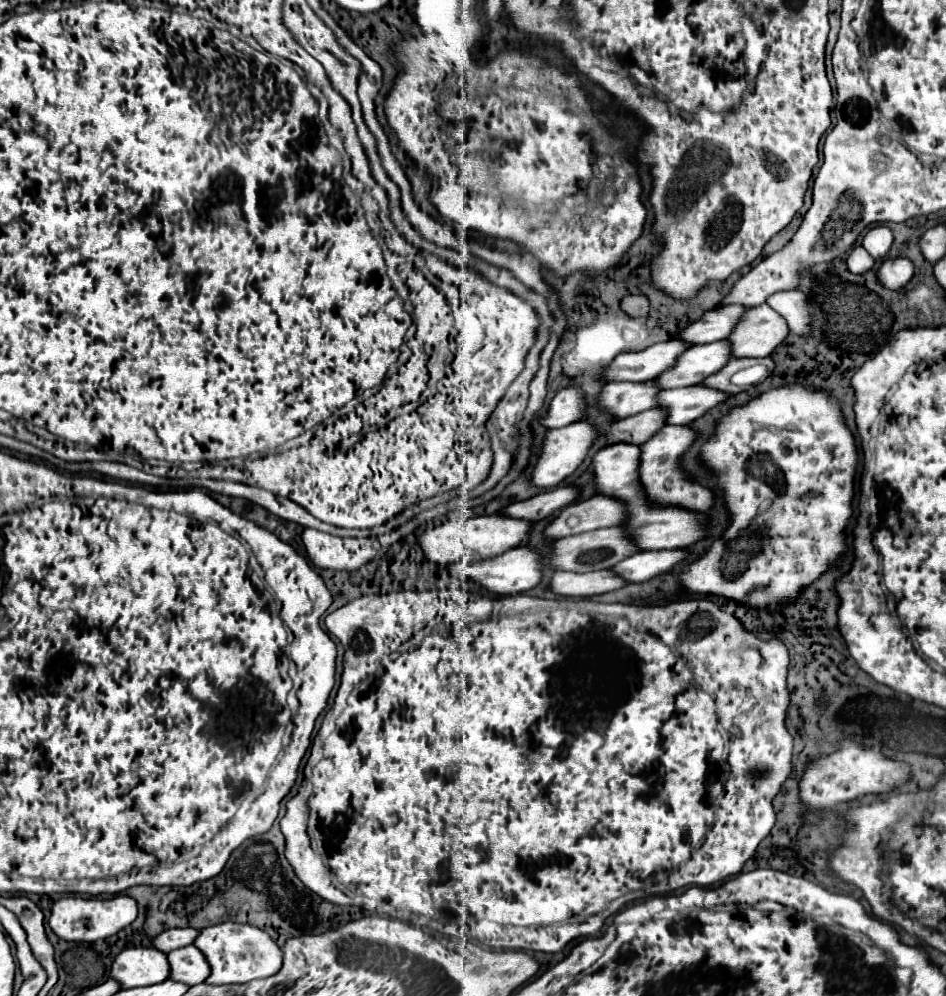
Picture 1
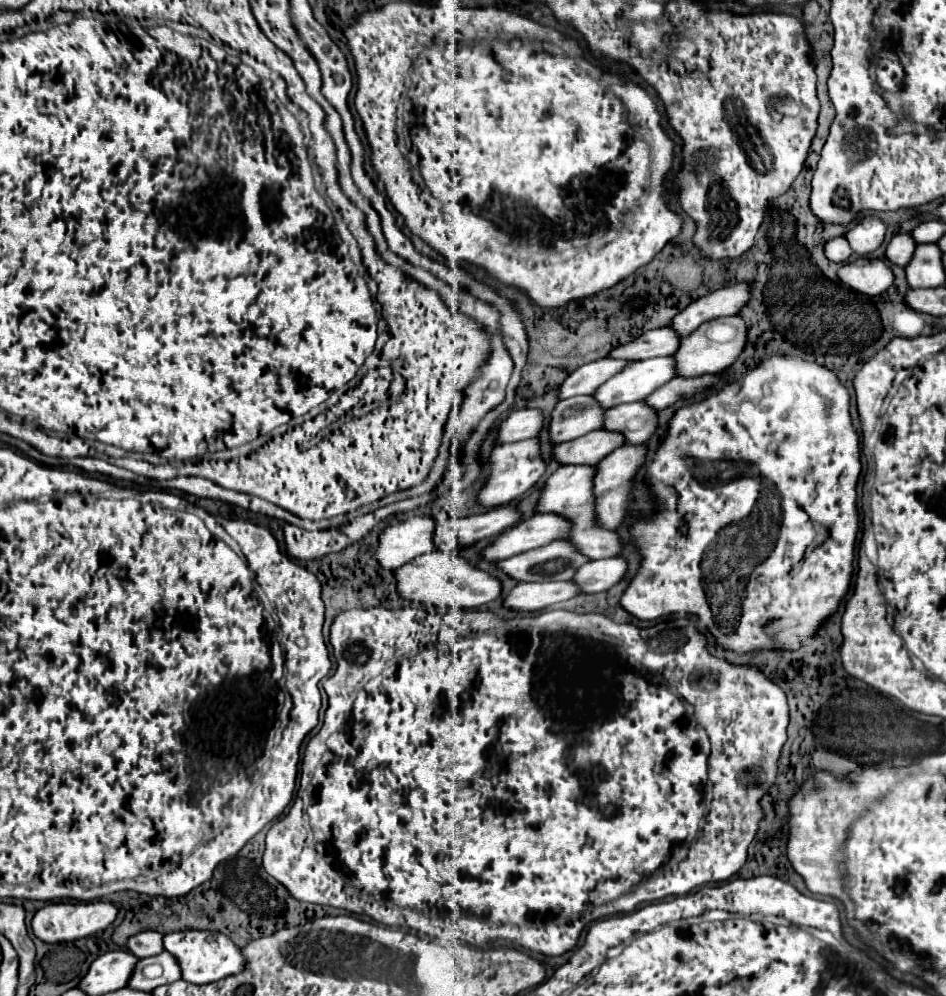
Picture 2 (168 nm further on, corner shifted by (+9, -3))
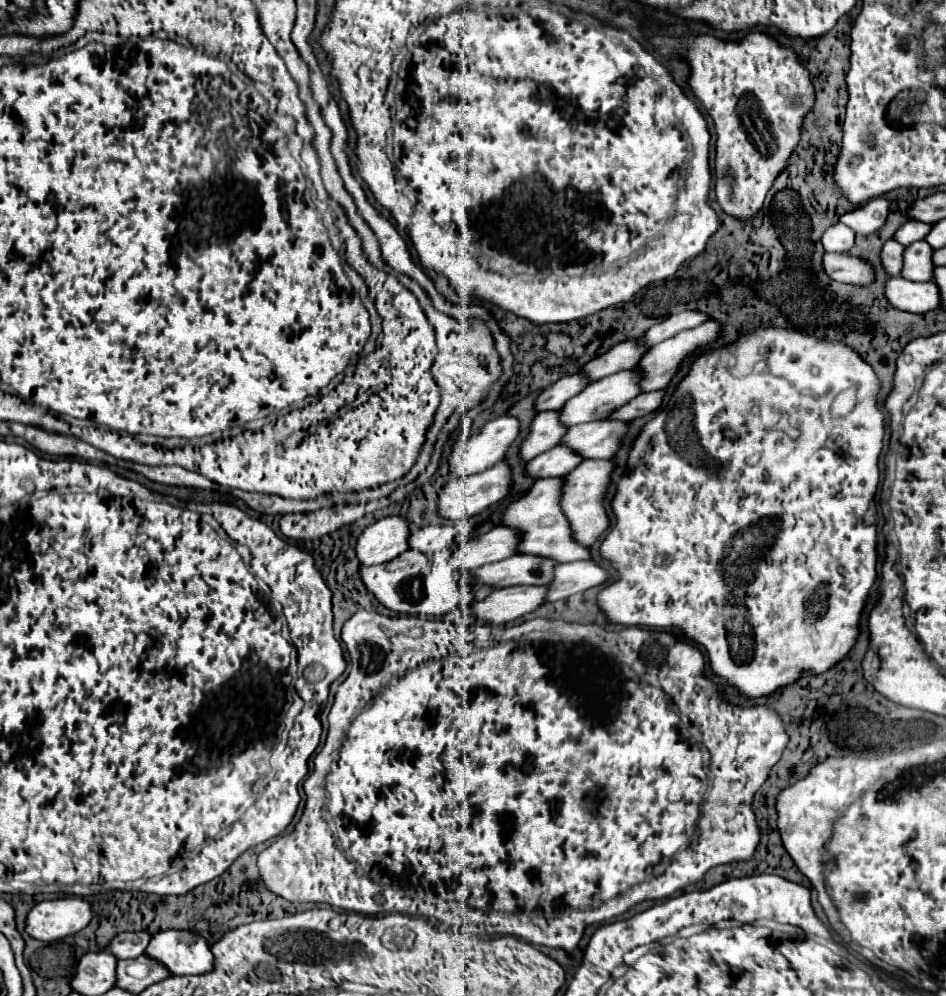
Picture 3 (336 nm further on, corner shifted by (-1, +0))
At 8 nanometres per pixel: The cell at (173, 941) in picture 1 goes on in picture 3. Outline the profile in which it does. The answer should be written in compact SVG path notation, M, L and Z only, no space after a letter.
M125 931L125 933L119 933L107 949L113 955L119 955L119 959L135 959L145 953L149 941L151 941L151 935L147 931L137 931L137 933Z

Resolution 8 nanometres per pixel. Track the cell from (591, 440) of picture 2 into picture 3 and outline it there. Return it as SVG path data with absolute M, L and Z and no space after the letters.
M557 445L553 449L537 455L535 459L531 459L527 463L527 475L535 477L535 479L543 479L543 477L565 477L581 461L585 461L585 459L579 453L575 453L571 447Z

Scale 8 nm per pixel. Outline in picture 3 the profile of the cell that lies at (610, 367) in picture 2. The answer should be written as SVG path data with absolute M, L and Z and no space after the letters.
M575 373L575 375L567 375L563 379L559 379L555 385L551 385L549 389L545 389L539 397L537 397L537 411L547 411L547 409L559 409L563 407L571 397L579 395L579 391L583 391L583 387L587 387L591 383L591 379L587 379L585 373Z

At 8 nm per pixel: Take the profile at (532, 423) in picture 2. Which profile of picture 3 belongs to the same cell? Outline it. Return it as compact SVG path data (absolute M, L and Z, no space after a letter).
M503 415L499 419L489 421L481 433L477 437L467 437L467 439L459 439L453 447L453 455L451 455L451 465L455 469L455 473L459 477L467 477L467 475L475 475L475 471L485 471L487 467L495 465L497 461L501 461L507 453L507 449L513 445L513 441L519 437L521 433L521 421L517 417L511 415Z

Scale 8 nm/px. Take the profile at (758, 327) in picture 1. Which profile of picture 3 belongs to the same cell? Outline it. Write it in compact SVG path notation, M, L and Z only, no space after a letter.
M707 321L699 327L681 331L679 335L657 343L651 347L645 355L645 359L639 361L643 375L641 387L643 391L657 391L665 389L675 373L679 371L681 363L697 349L717 341L721 337L721 323L719 321Z

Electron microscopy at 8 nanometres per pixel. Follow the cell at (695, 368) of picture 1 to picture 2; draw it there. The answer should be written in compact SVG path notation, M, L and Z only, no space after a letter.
M671 356L641 360L625 366L625 370L609 378L609 382L603 382L601 390L597 390L593 398L603 410L609 410L619 404L639 402L671 378L675 378Z

